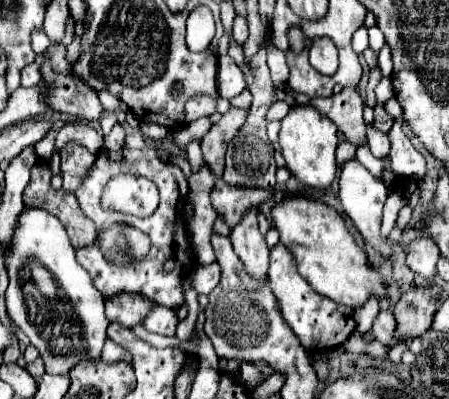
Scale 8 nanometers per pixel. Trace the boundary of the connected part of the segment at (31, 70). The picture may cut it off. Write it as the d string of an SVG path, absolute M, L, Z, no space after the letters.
M34 62L34 64L28 64L22 68L22 86L24 88L30 88L30 86L36 86L42 82L42 74L40 74L40 66Z

